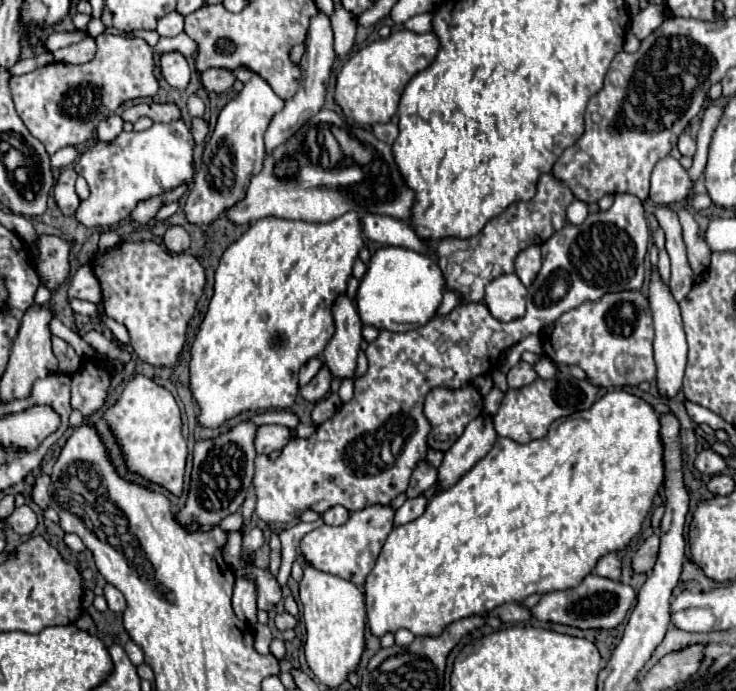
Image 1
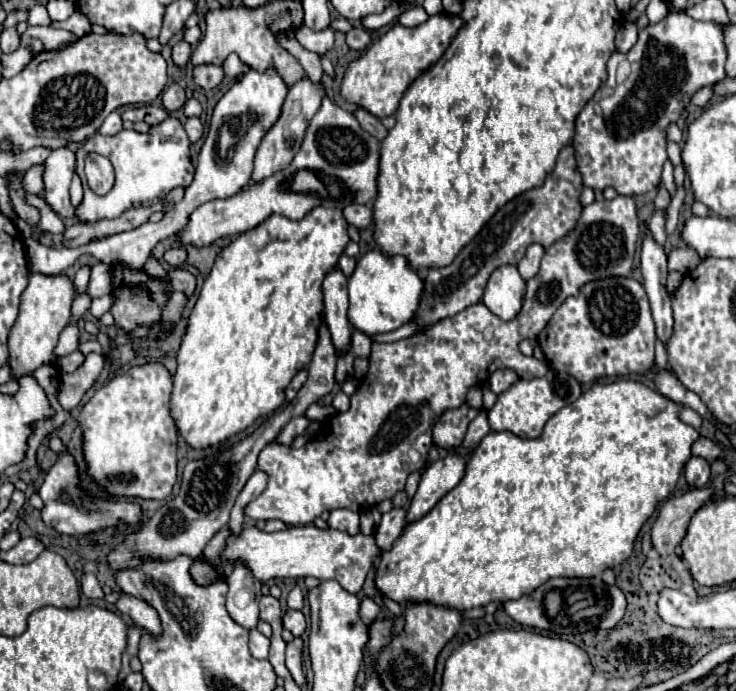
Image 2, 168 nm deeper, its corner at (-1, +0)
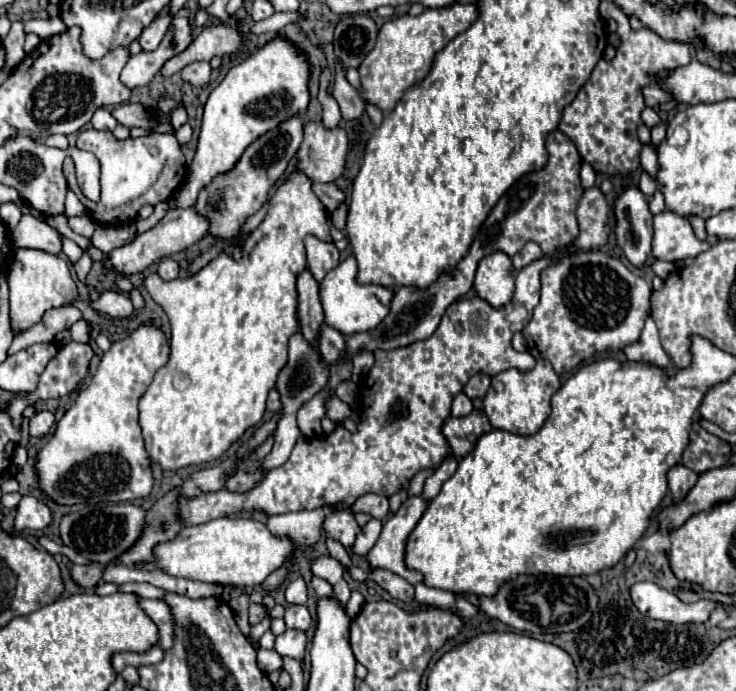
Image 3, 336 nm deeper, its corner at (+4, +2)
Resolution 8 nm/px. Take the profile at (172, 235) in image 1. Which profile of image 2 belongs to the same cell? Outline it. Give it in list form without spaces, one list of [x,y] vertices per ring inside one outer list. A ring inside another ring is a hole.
[[[173,247],[173,249],[169,249],[167,253],[165,253],[165,263],[169,265],[169,267],[183,267],[185,265],[185,259],[187,259],[187,253],[185,253],[185,249],[183,247]]]

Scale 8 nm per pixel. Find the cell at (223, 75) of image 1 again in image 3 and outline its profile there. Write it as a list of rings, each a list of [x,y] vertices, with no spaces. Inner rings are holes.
[[[194,61],[180,71],[182,79],[192,85],[206,85],[210,81],[210,73],[212,73],[212,67],[208,61]]]

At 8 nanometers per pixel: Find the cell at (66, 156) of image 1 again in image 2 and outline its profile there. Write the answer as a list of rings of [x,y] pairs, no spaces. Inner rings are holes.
[[[43,165],[31,167],[23,177],[23,189],[43,197],[43,179],[41,179],[41,175],[43,175]]]

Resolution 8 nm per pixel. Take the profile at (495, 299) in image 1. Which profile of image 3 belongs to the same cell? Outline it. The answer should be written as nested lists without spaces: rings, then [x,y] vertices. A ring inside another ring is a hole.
[[[500,251],[484,257],[476,271],[474,289],[478,297],[494,309],[504,309],[514,295],[514,269],[510,257]]]

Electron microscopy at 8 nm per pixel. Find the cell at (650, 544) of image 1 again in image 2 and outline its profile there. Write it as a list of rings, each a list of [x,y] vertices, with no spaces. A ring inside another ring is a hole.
[[[693,489],[681,497],[669,497],[663,503],[657,521],[651,529],[653,547],[659,551],[659,555],[665,557],[675,551],[675,547],[681,543],[681,539],[687,533],[689,519],[699,507],[709,503],[711,495],[713,489]]]

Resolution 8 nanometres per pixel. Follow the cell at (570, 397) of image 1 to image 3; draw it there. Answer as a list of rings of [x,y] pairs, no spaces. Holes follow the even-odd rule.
[[[538,359],[536,367],[526,373],[516,369],[502,371],[492,377],[492,385],[484,397],[484,413],[494,429],[504,429],[514,435],[534,435],[550,415],[550,397],[560,389],[560,385],[560,377],[546,359]]]

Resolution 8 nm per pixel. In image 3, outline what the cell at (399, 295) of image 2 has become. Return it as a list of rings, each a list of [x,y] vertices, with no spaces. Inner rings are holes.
[[[346,257],[336,269],[332,269],[324,281],[320,283],[320,299],[326,315],[326,323],[346,337],[354,333],[364,333],[382,323],[382,317],[390,311],[390,297],[394,297],[394,289],[384,285],[362,285],[356,281],[358,263],[354,257]]]

